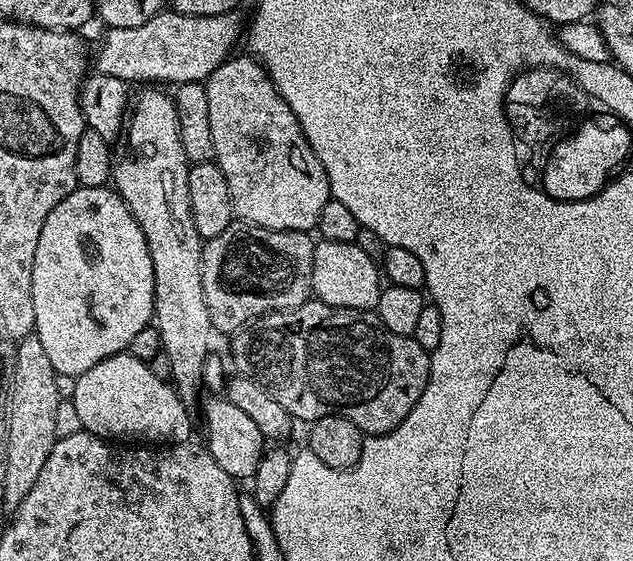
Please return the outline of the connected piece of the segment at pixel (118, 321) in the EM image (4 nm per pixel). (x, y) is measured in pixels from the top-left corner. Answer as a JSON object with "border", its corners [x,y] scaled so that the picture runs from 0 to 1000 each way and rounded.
{"border":[[[180,335],[117,337],[71,390],[58,455],[52,455],[54,599],[65,604],[88,665],[122,674],[161,642],[201,626],[210,601],[240,578],[245,561],[242,462],[223,405]]]}

